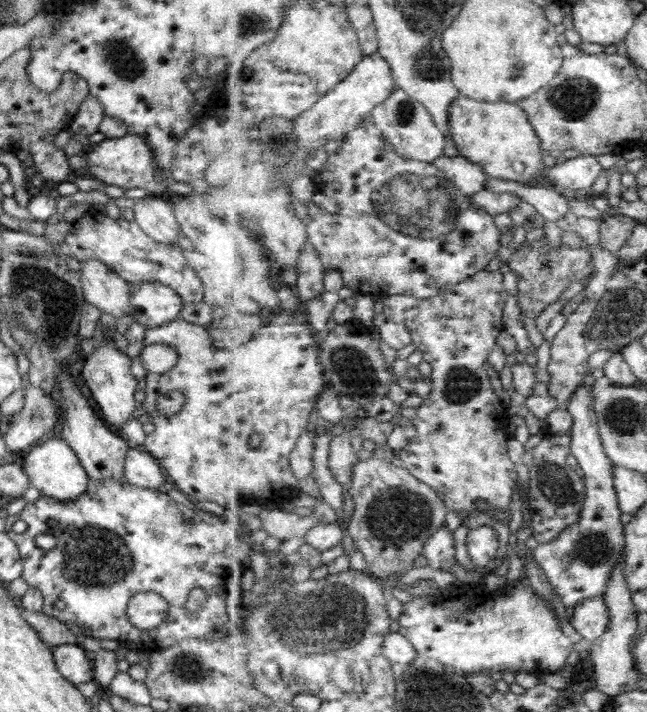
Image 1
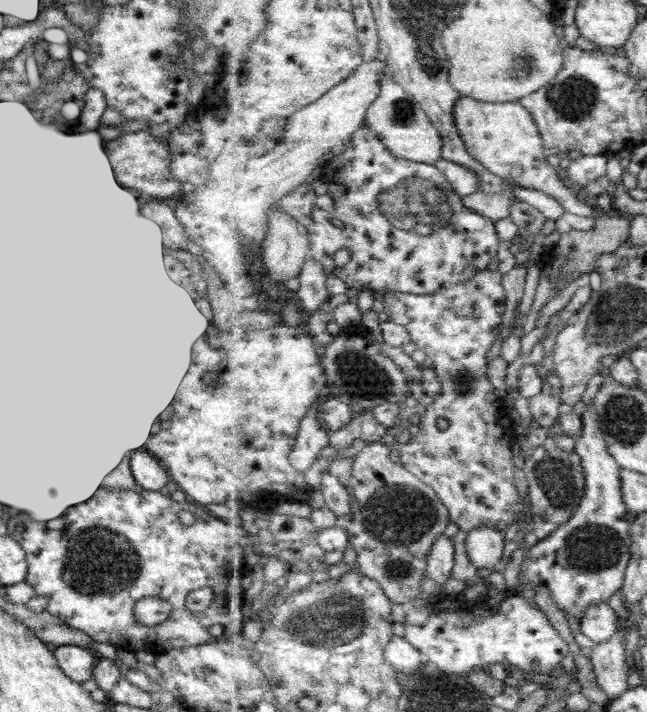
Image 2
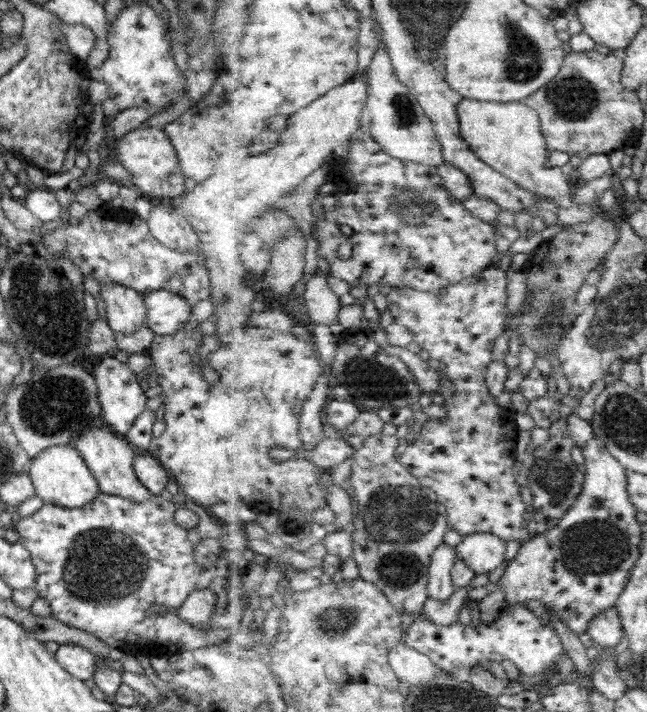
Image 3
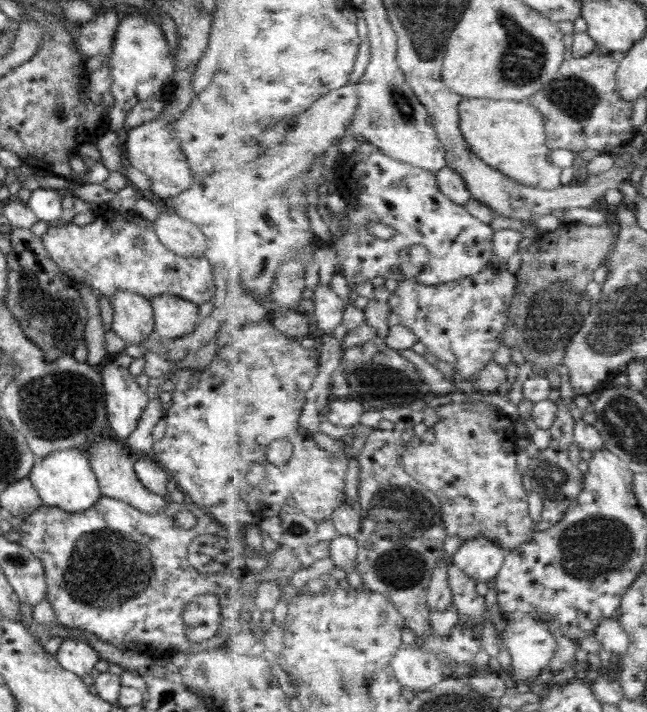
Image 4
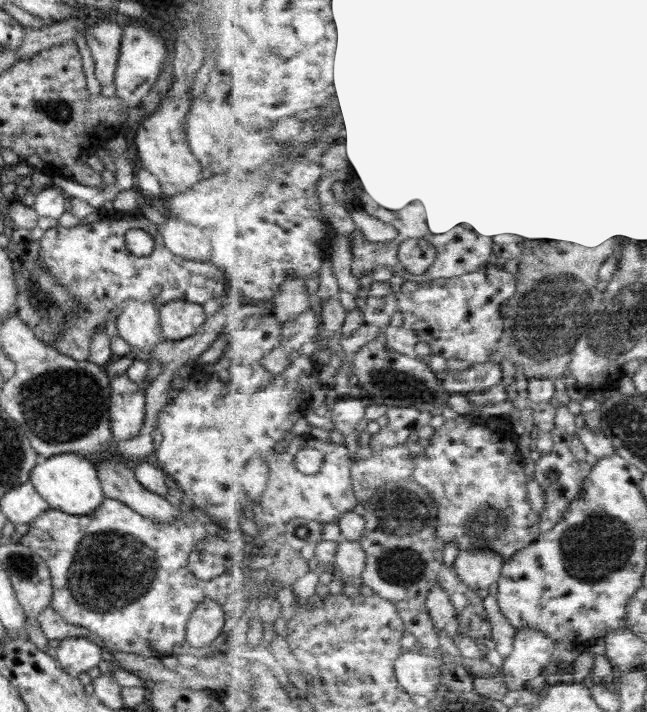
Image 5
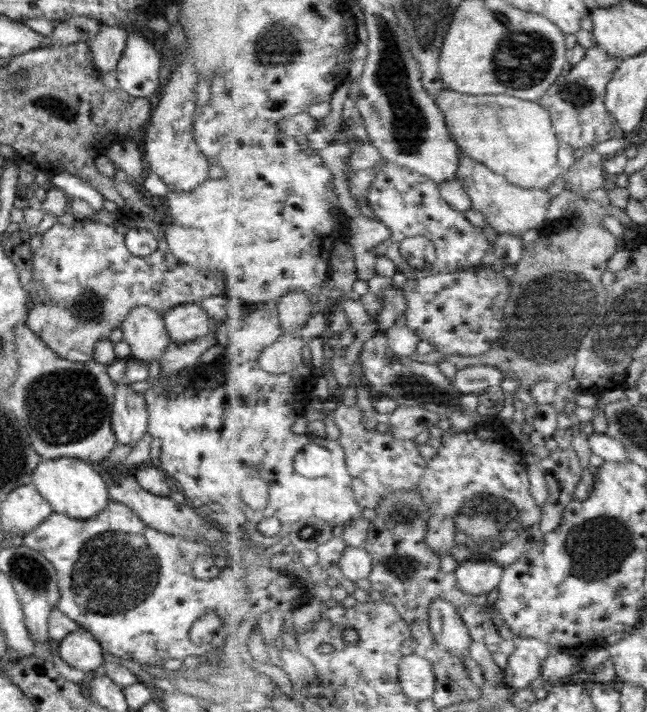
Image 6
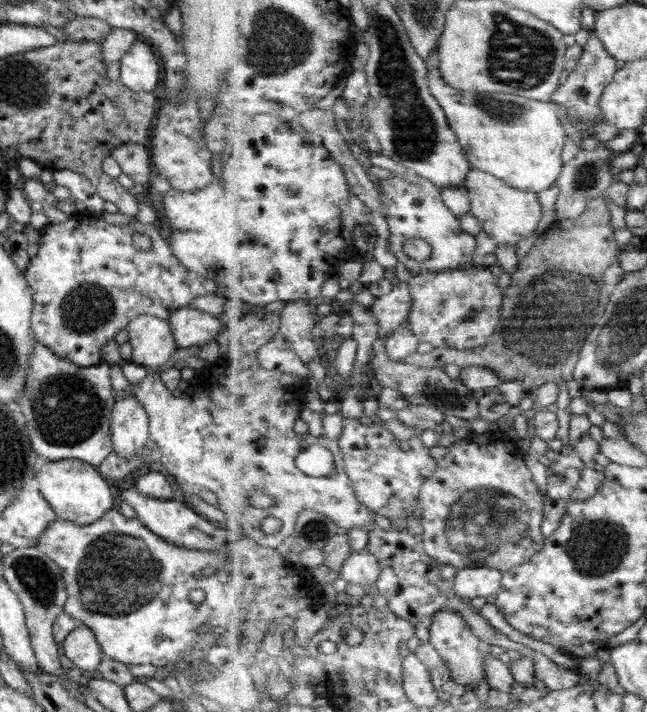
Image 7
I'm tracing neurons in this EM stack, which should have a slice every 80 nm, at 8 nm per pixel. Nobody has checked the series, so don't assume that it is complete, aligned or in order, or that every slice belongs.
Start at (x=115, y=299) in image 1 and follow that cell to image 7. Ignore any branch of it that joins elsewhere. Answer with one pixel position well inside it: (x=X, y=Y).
(x=152, y=345)

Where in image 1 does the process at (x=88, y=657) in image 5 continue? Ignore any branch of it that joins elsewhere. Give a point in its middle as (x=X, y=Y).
(x=72, y=663)

